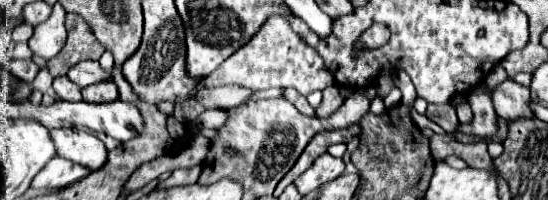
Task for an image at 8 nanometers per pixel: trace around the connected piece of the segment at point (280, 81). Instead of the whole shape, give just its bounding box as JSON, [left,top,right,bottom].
[204,16,334,96]

